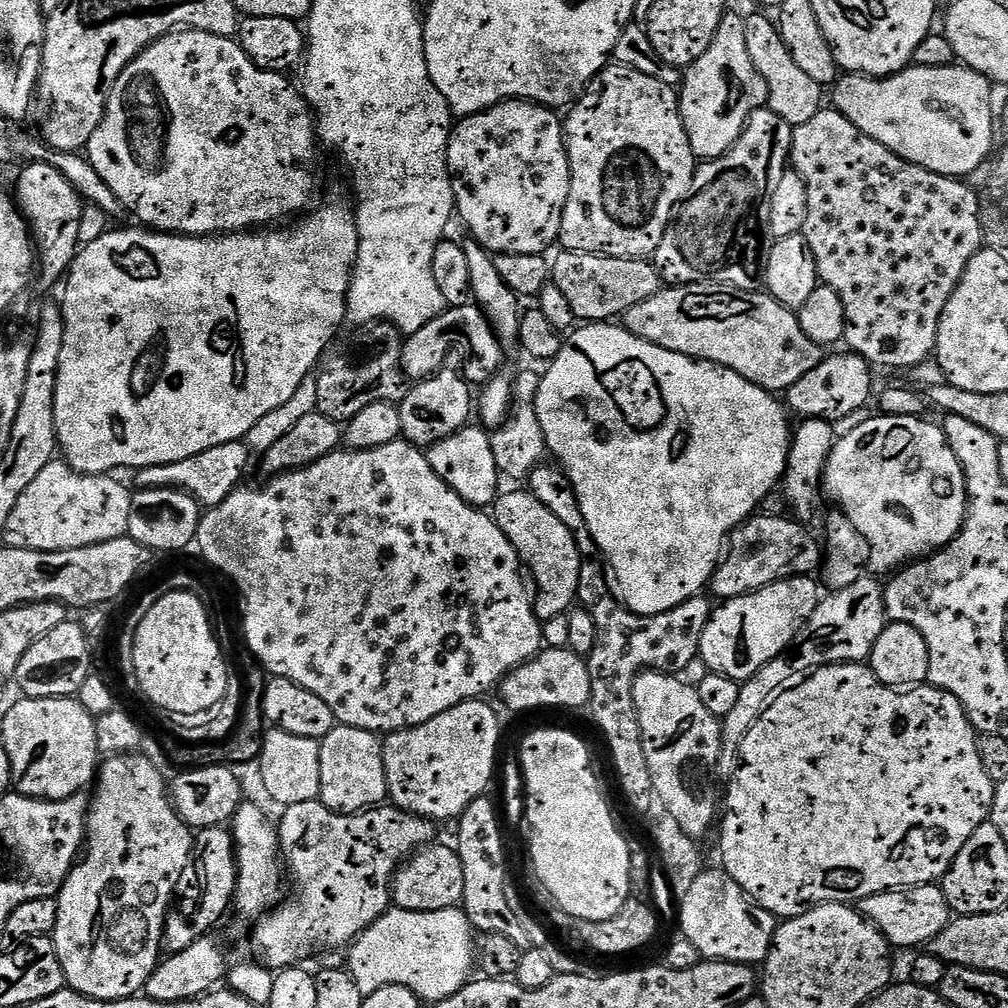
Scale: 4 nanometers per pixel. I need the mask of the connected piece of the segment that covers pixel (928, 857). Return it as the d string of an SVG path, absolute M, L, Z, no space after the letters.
M863 663L827 664L825 668L817 668L815 672L805 675L799 682L783 689L773 699L770 707L758 718L758 722L754 722L752 729L744 735L743 740L738 745L738 751L740 751L740 765L737 766L732 781L726 784L726 795L722 800L722 819L718 824L718 832L720 828L721 860L719 860L719 863L724 871L730 874L730 878L734 878L734 882L738 882L738 886L742 886L742 890L746 890L746 894L750 894L750 898L754 898L758 902L758 906L762 906L771 916L777 918L801 916L805 910L818 904L851 905L853 902L865 900L867 896L873 896L879 892L892 892L895 888L916 888L920 884L936 884L947 874L948 867L952 865L958 850L970 838L970 834L974 834L974 830L978 830L978 826L982 826L989 819L992 810L992 799L996 797L996 785L992 783L990 774L986 772L986 766L982 764L982 758L980 757L978 733L973 728L972 723L969 722L968 715L965 714L958 698L954 698L954 694L950 694L946 690L931 686L916 686L911 690L897 690L889 685L882 684L880 679L873 675L871 667L865 666Z

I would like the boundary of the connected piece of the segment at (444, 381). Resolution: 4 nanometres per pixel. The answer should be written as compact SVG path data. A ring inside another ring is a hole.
M441 370L435 376L413 383L408 389L406 398L399 404L402 426L400 435L408 443L421 450L427 450L433 444L450 438L458 430L469 427L474 416L474 392L467 380L459 371Z

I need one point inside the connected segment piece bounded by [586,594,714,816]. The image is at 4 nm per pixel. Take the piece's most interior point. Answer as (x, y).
(628, 644)

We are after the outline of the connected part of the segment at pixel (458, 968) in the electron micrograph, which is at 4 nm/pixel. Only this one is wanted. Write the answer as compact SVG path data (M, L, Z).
M392 906L361 936L356 937L350 948L352 953L348 956L346 968L351 972L358 990L364 997L369 996L374 990L382 990L382 986L406 986L414 990L414 994L424 1002L449 1000L455 992L462 990L464 984L469 983L473 975L472 964L474 968L478 948L475 943L472 945L472 936L474 937L474 929L463 907L433 912L411 912Z

